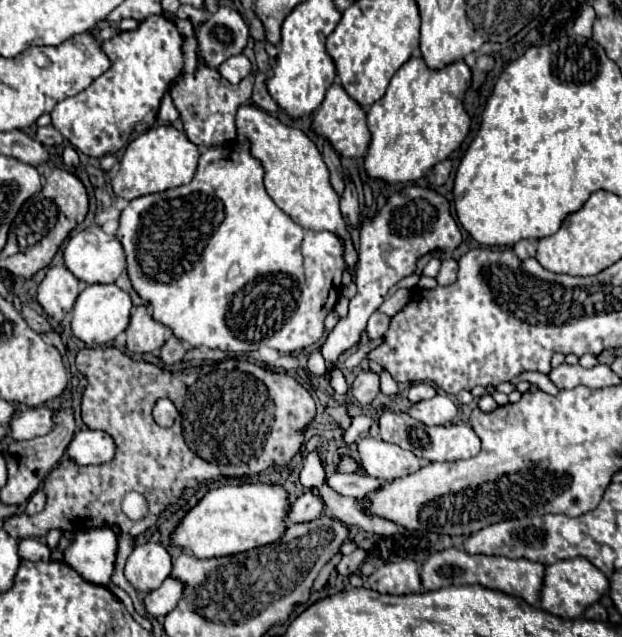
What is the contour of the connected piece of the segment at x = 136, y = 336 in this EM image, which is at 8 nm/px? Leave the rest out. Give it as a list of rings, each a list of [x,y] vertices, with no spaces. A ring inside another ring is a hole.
[[[141,305],[133,311],[127,327],[127,351],[151,353],[165,343],[165,327],[159,325]]]

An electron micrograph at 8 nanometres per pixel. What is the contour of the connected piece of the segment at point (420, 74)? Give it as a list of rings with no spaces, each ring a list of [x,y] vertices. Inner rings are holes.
[[[409,59],[407,63],[403,63],[401,69],[393,75],[383,99],[379,99],[367,111],[367,127],[371,131],[371,143],[363,163],[365,173],[389,185],[413,183],[413,181],[419,181],[437,163],[445,161],[455,149],[459,149],[459,145],[469,133],[471,119],[467,111],[463,109],[463,101],[461,101],[469,85],[471,85],[471,71],[469,67],[465,67],[463,61],[449,65],[447,69],[441,69],[441,71],[429,71],[423,59]]]

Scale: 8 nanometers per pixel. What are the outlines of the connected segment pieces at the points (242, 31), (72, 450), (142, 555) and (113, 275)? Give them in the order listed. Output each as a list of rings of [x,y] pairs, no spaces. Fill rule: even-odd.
[[[219,7],[199,29],[197,51],[211,67],[219,67],[227,57],[241,53],[249,41],[249,25],[231,7]]]
[[[83,429],[75,433],[73,441],[67,447],[67,455],[77,465],[99,465],[113,459],[115,443],[105,431]]]
[[[159,543],[135,547],[125,565],[125,577],[137,591],[159,589],[171,573],[171,555]]]
[[[97,225],[75,233],[69,239],[69,243],[67,243],[65,251],[63,251],[63,259],[65,259],[65,267],[79,281],[85,281],[87,285],[93,285],[93,283],[115,283],[117,277],[125,271],[125,253],[123,253],[123,247],[119,245],[117,237],[103,233]]]

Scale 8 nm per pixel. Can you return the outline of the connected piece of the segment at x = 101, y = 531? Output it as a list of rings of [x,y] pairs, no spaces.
[[[111,527],[77,531],[63,551],[63,561],[83,579],[107,587],[111,583],[117,559],[119,533]]]

